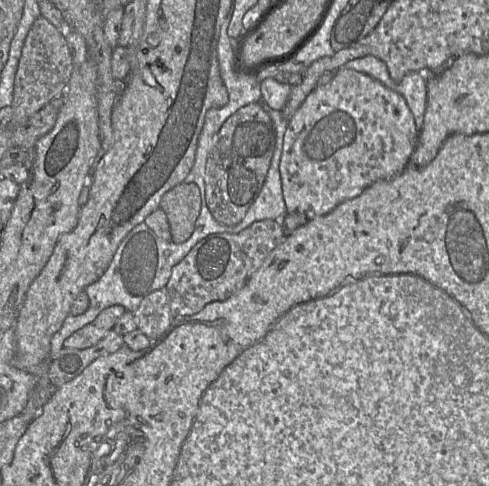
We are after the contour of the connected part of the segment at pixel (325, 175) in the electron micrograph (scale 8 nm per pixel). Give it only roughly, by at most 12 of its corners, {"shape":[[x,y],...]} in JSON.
{"shape":[[339,67],[285,132],[287,213],[309,221],[399,175],[402,95]]}

